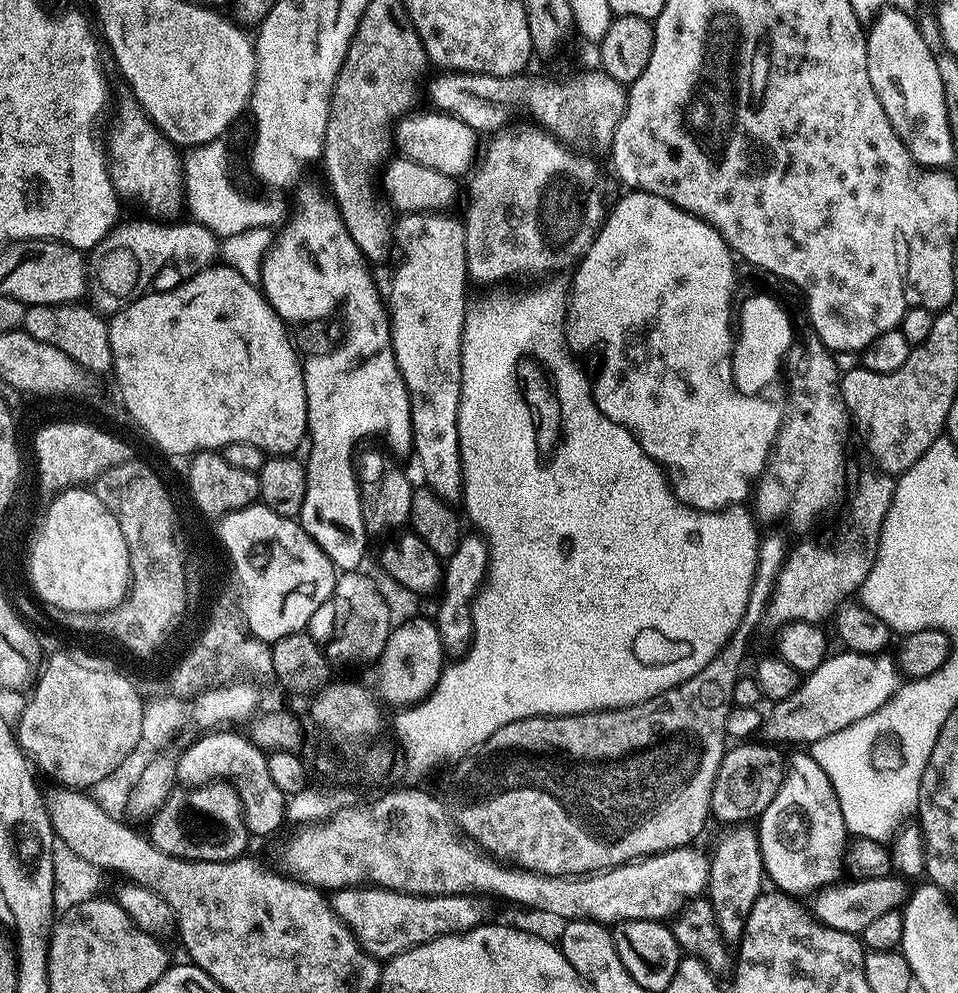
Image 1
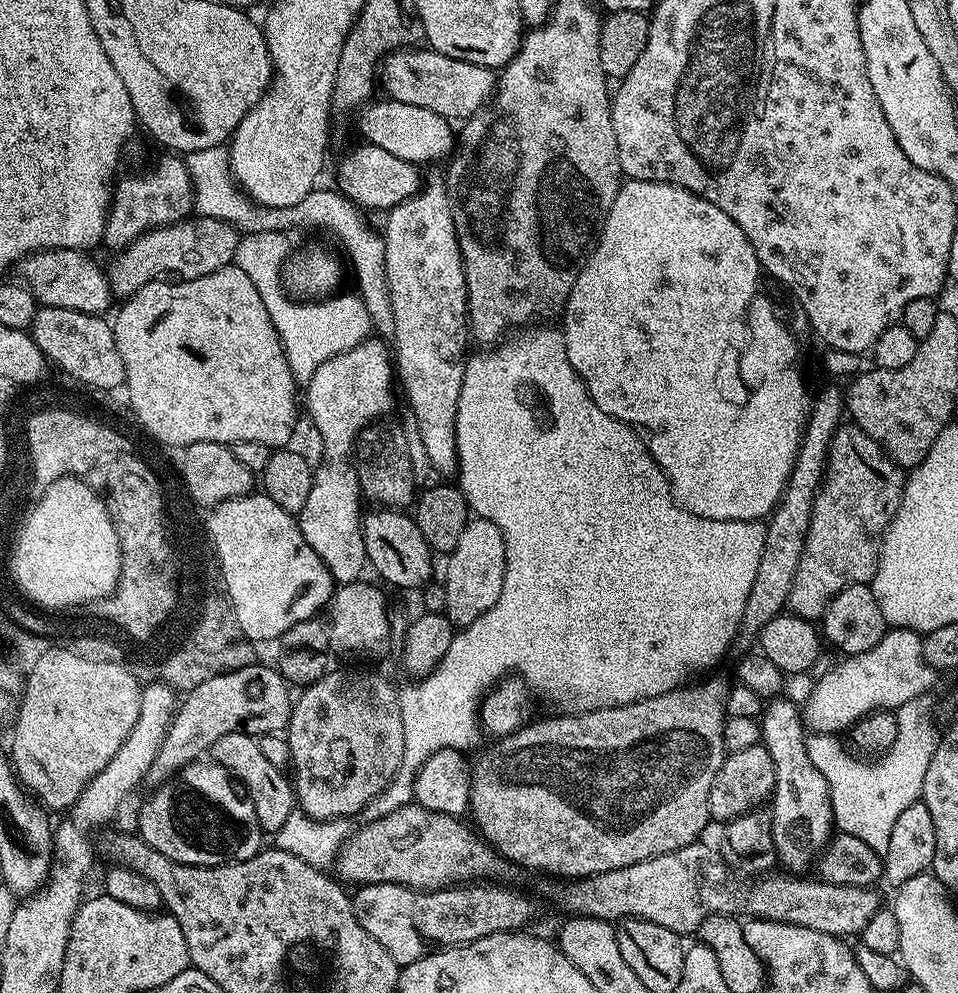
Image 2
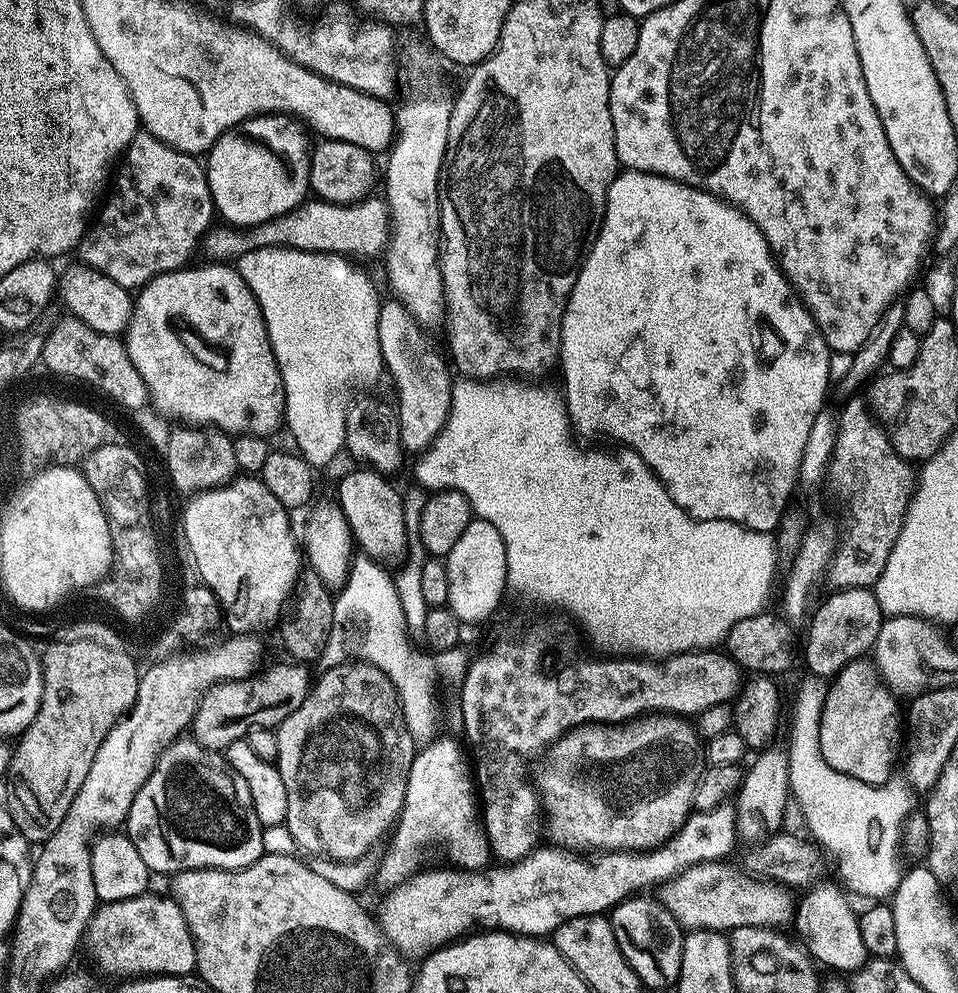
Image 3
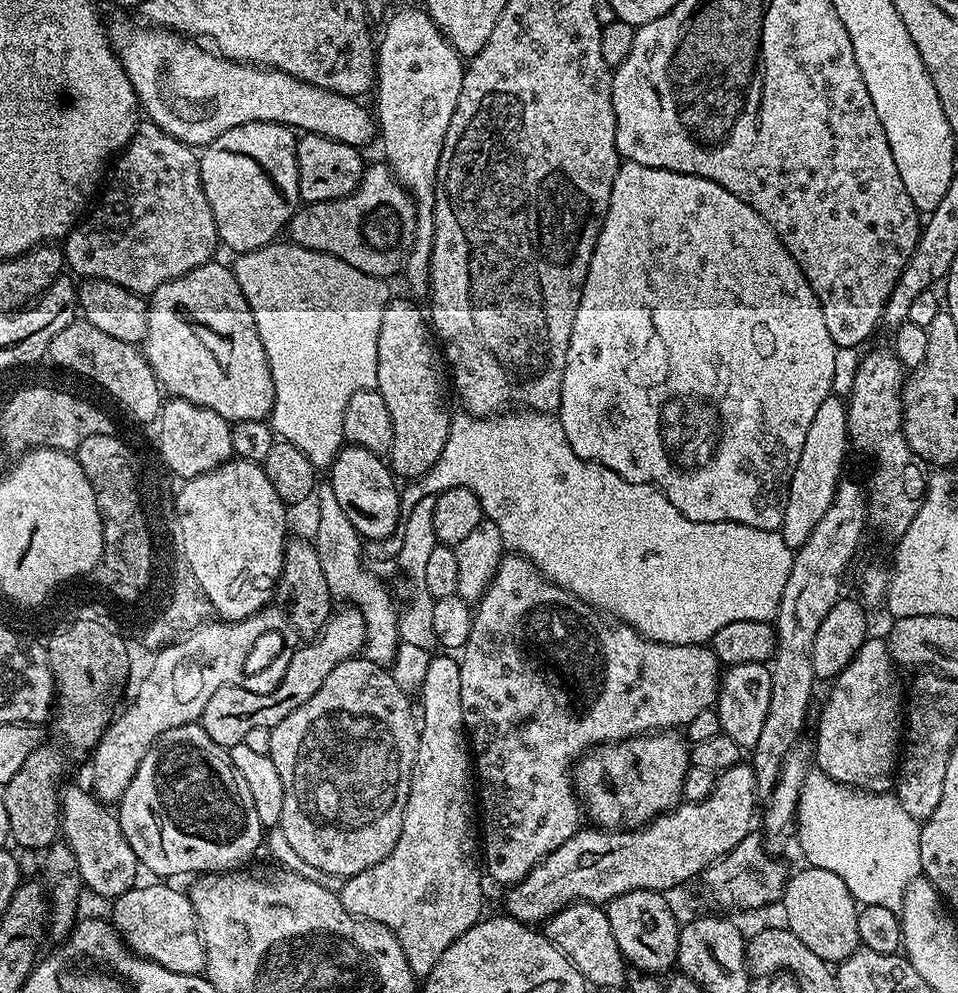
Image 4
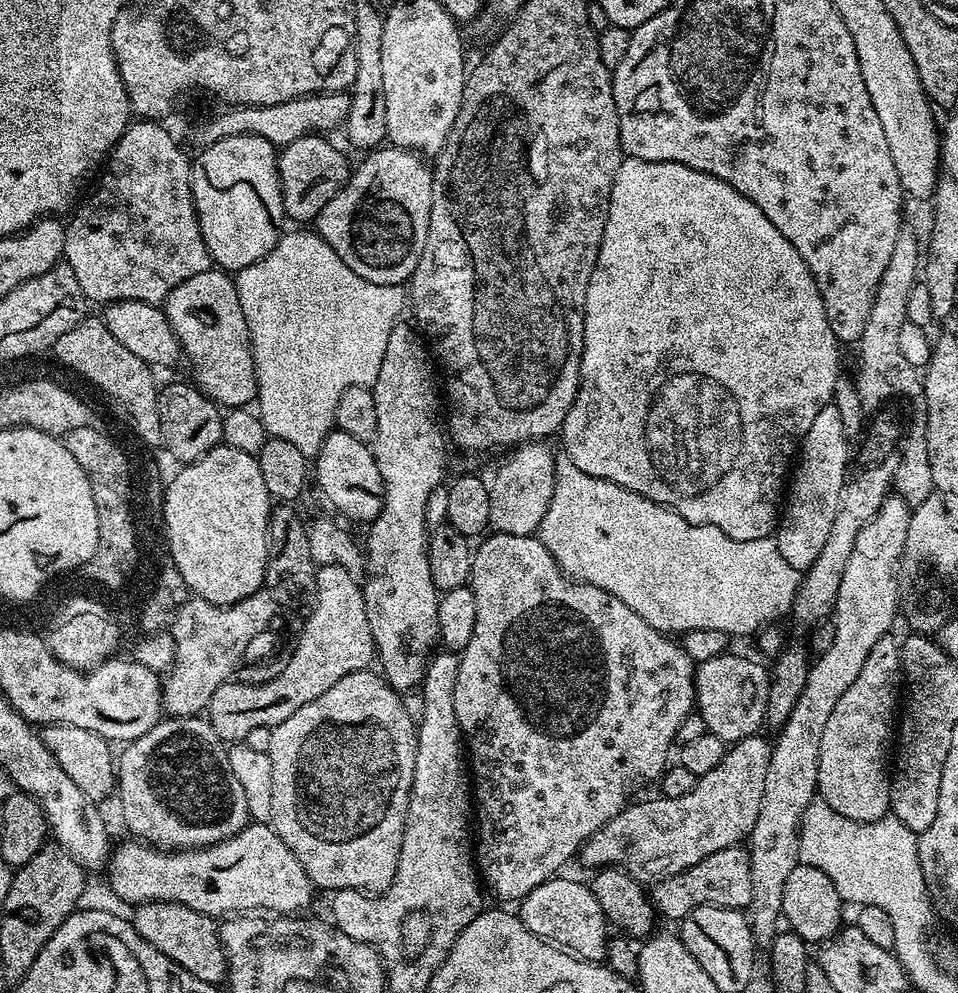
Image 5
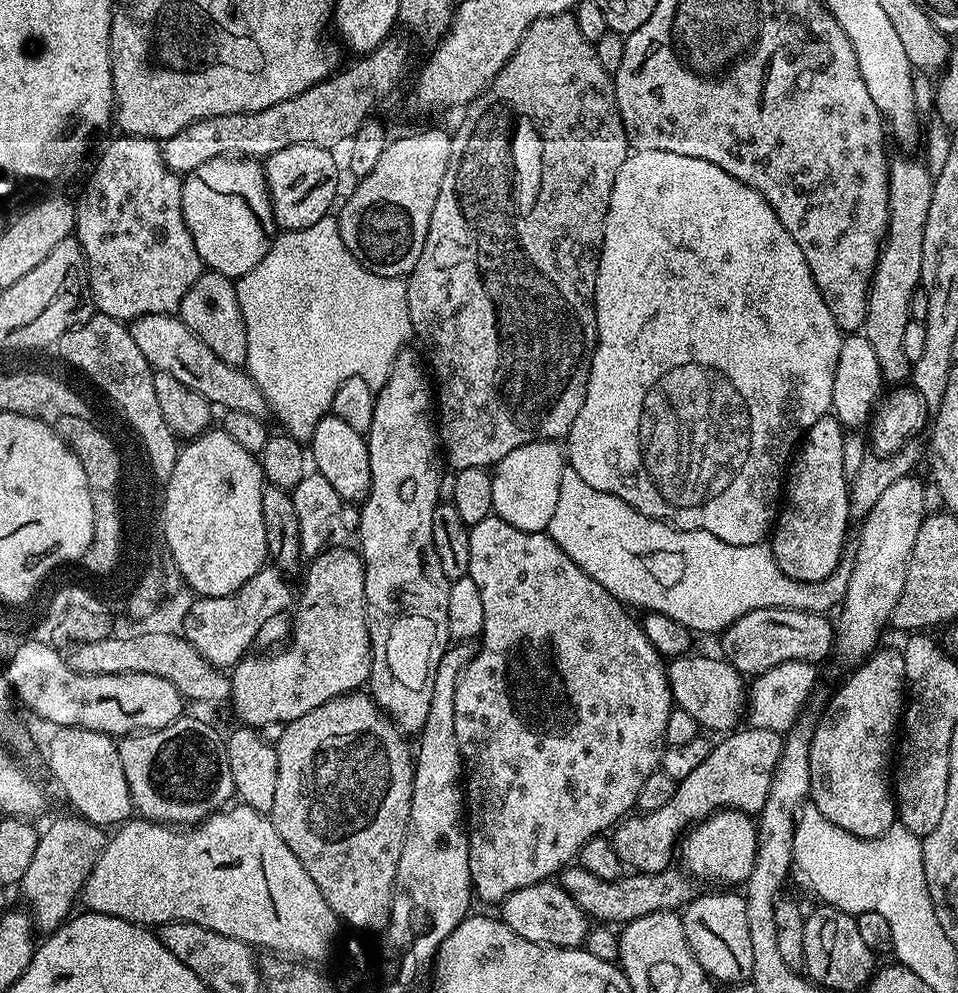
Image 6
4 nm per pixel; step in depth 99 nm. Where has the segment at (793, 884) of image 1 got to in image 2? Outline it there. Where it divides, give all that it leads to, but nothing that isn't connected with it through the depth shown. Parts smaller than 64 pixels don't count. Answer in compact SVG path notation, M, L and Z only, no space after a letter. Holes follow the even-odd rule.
M772 698L767 701L766 707L763 709L762 715L758 720L758 727L760 730L760 738L764 745L764 749L770 754L770 758L774 762L776 767L776 790L770 796L770 811L772 813L772 847L776 853L776 859L782 865L785 864L785 869L791 870L793 873L800 874L804 867L811 865L813 863L814 857L823 849L824 845L828 843L830 837L834 832L834 821L832 818L832 799L828 796L828 783L820 774L818 774L815 767L808 758L808 746L806 743L806 728L802 723L802 712L795 703L792 703L791 700L785 698Z

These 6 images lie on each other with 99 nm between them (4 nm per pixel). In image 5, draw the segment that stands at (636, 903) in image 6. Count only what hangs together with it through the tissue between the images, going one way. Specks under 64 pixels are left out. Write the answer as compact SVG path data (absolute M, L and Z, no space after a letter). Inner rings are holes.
M737 846L726 850L718 850L714 854L710 854L710 858L702 858L702 862L682 870L682 874L674 874L665 880L657 880L655 884L651 885L650 899L652 906L663 919L665 916L666 919L673 920L673 922L683 920L686 914L690 914L692 908L697 908L698 906L747 909L748 903L752 900L751 865L747 847Z

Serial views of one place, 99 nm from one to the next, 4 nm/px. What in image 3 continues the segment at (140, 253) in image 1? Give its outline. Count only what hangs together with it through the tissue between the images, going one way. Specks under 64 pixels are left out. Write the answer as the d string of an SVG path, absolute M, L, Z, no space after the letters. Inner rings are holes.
M312 198L278 218L261 224L253 224L247 230L240 226L223 226L224 228L212 226L203 237L202 252L204 248L205 254L208 255L207 259L212 262L235 262L242 254L259 248L293 248L303 252L331 252L346 256L350 255L350 252L379 255L383 253L388 243L390 221L387 203L383 199L376 199L369 198L359 204L329 204L319 198Z

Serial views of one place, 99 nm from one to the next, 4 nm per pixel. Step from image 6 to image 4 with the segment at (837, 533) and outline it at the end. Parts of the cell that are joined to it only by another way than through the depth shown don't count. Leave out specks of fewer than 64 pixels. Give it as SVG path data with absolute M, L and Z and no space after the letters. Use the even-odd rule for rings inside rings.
M839 395L828 396L818 406L814 419L810 421L810 430L806 434L806 446L802 446L802 454L798 458L798 466L792 475L788 487L788 500L784 503L784 520L778 529L780 536L790 549L798 549L804 545L806 538L818 526L822 514L830 507L836 493L836 486L842 479L840 471L844 468L844 455L850 452L848 439L848 409Z

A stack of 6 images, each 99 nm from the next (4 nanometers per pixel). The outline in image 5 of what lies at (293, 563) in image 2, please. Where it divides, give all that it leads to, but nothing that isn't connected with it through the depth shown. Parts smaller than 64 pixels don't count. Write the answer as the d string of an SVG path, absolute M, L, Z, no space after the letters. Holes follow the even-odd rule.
M222 442L193 464L185 464L179 470L181 472L172 481L168 480L163 489L164 532L168 538L169 552L173 556L179 574L185 580L185 586L193 597L211 604L233 604L242 598L250 598L250 594L259 592L265 587L264 575L268 565L268 515L272 513L274 507L274 501L269 496L266 482L262 478L259 459L250 454L242 454L242 450L234 450L229 444Z

